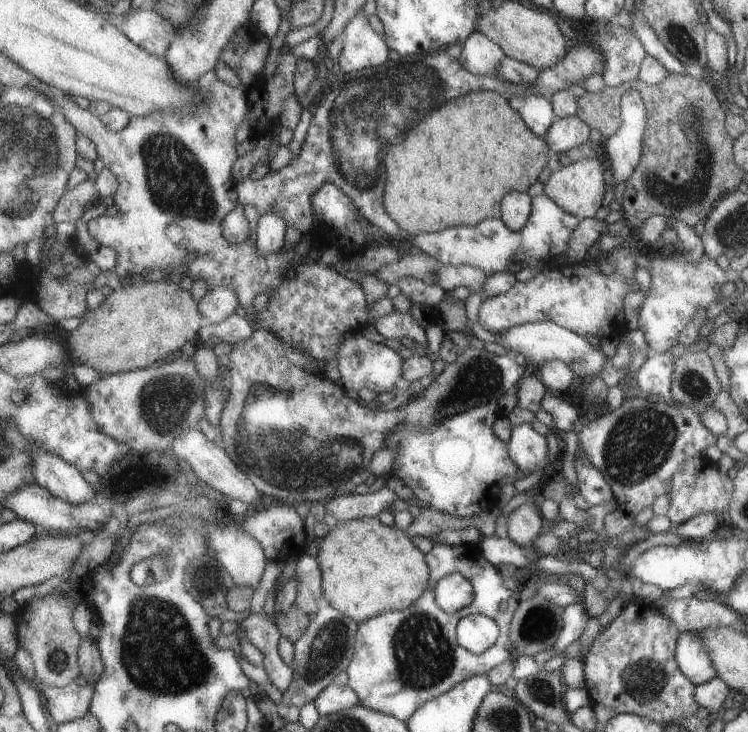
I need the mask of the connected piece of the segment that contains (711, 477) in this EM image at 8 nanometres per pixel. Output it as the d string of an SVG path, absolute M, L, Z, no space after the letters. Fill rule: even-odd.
M705 455L697 458L685 458L679 466L679 470L669 480L669 490L666 492L669 497L669 506L665 516L671 526L679 526L687 522L697 514L710 514L723 512L728 506L732 493L731 479L726 474L717 470L717 463L709 460Z

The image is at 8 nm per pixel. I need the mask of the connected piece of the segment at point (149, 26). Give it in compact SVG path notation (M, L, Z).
M149 4L138 8L135 14L124 16L121 30L136 42L137 46L144 47L149 54L159 58L165 58L176 34L173 22L169 22L169 18L159 16L158 12L149 10Z

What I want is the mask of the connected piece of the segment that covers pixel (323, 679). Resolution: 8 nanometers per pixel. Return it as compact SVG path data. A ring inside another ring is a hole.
M326 603L314 614L307 632L294 642L295 660L293 660L292 669L296 672L296 677L284 692L283 704L285 706L297 706L300 709L314 702L323 690L333 684L338 674L349 668L353 658L356 624L341 610Z

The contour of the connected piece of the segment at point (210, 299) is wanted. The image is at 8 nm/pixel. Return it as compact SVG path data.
M223 286L208 291L198 303L201 311L202 327L223 322L240 305L235 290L223 288Z

